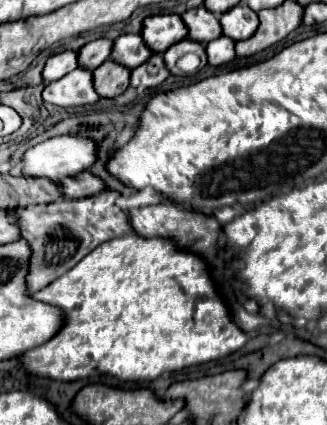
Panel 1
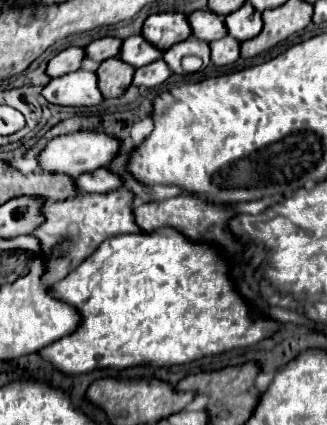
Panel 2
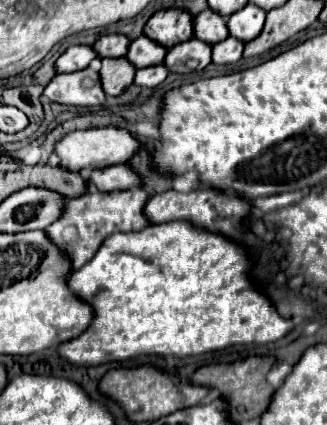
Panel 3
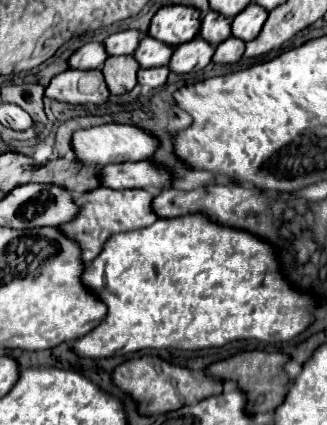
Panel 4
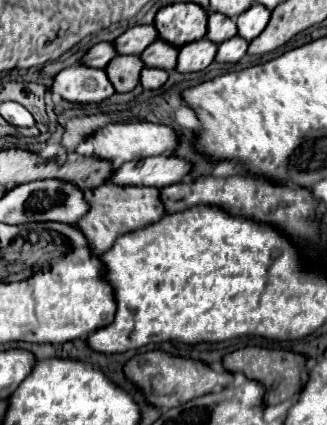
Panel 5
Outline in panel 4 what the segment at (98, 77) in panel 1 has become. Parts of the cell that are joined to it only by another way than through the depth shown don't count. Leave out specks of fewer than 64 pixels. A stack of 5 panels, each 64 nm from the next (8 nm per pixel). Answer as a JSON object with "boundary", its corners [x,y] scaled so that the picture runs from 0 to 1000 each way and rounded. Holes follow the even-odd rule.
{"boundary":[[[355,132],[318,146],[312,174],[324,184],[336,221],[385,221],[416,202],[416,169],[428,151],[416,151],[410,132]]]}

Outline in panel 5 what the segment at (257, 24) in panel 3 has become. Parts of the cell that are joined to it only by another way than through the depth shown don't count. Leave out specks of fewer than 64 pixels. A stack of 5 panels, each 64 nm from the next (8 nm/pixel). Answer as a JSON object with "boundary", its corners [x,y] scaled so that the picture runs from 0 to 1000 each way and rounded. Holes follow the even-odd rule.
{"boundary":[[[771,9],[752,28],[740,28],[722,42],[722,61],[728,61],[728,85],[740,85],[746,94],[777,94],[783,85],[795,85],[795,75],[813,66],[826,47],[826,24],[807,19],[801,9]]]}

